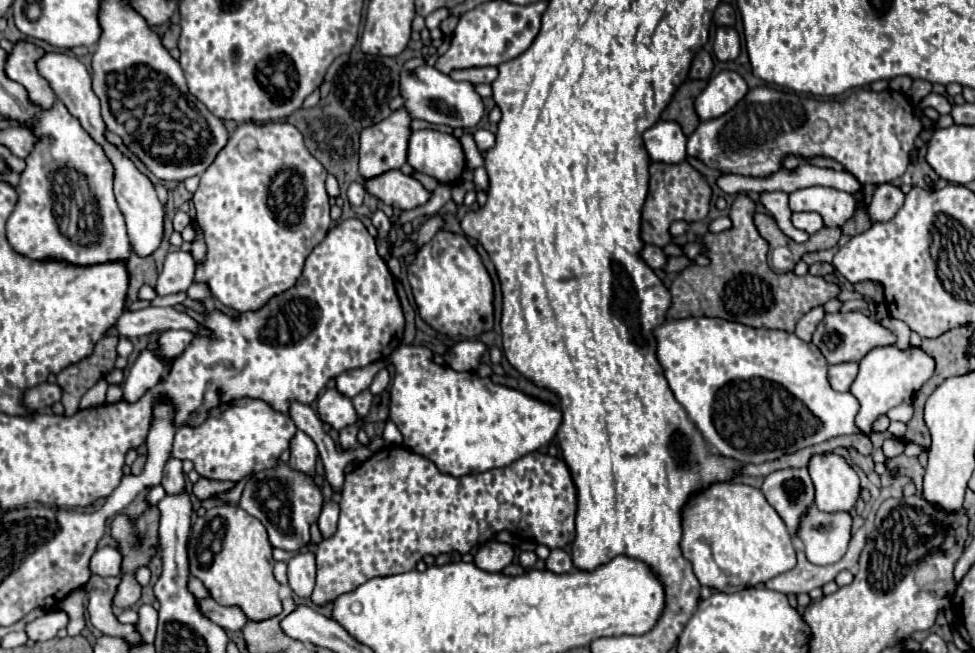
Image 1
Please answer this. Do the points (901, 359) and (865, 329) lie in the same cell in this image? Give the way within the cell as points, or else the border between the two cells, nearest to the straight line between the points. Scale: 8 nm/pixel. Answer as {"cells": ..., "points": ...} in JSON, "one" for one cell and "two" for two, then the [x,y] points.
{"cells":"two","points":[[859,363],[863,359],[863,356],[865,356],[865,354],[868,354],[873,348],[879,346],[895,345]]}

